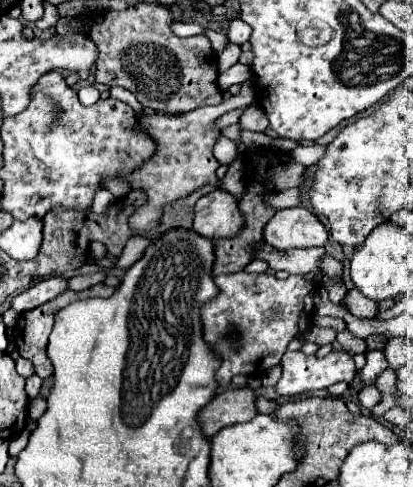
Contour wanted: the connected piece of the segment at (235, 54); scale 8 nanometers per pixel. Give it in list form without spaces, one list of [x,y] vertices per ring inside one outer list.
[[[227,41],[223,53],[219,53],[219,71],[225,71],[231,65],[239,63],[239,55],[241,55],[241,45]]]

